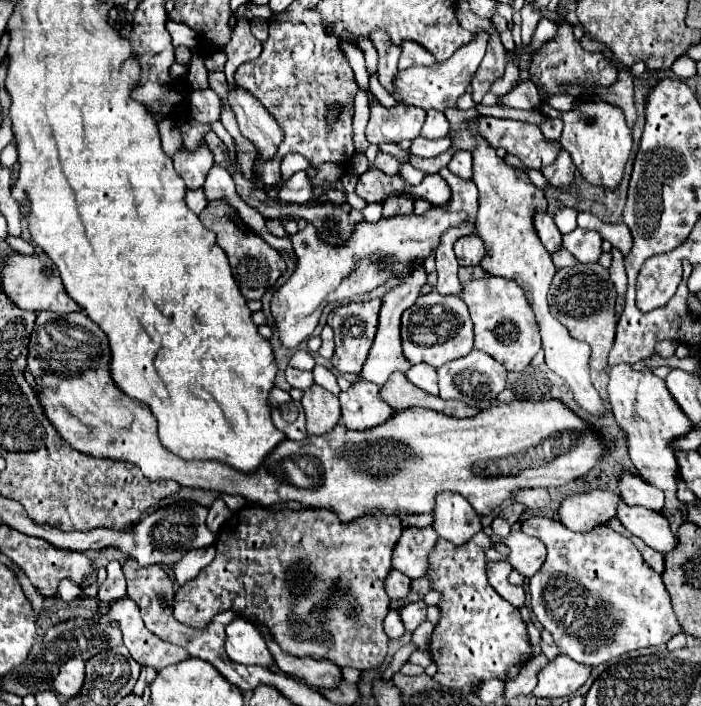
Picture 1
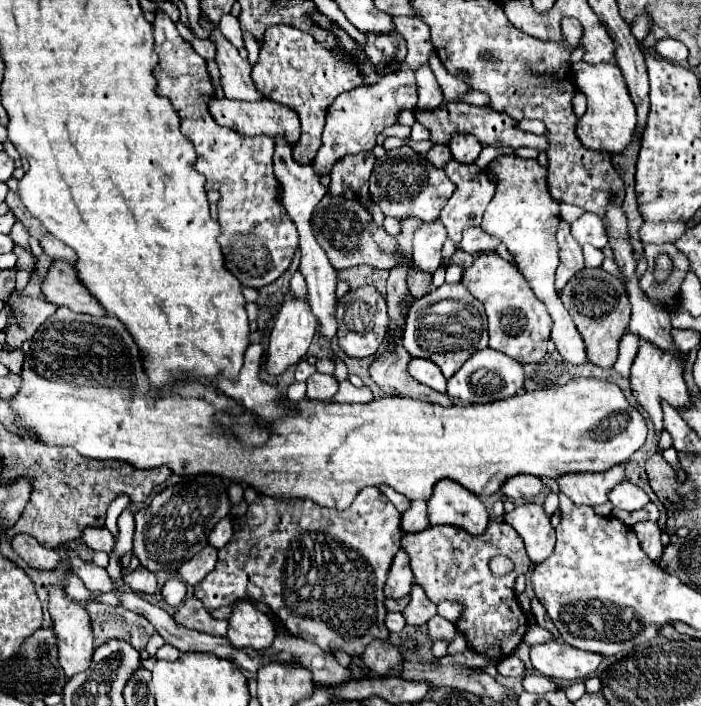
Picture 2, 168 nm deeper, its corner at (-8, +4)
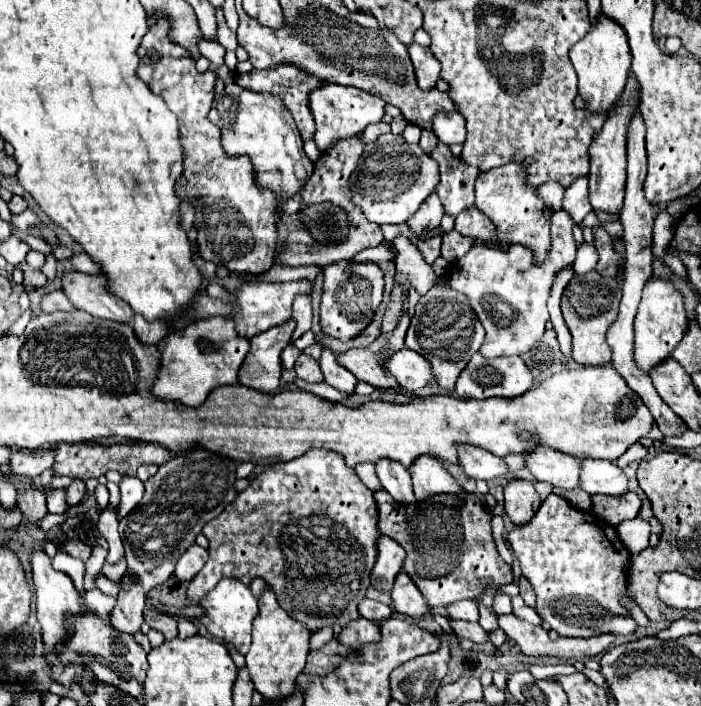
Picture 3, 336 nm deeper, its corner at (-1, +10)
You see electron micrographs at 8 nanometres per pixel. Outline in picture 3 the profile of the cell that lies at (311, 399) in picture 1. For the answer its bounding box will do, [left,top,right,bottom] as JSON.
[294,353,324,383]

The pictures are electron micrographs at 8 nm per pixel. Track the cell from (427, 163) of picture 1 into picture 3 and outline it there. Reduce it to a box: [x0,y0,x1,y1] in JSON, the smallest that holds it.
[419,130,438,153]

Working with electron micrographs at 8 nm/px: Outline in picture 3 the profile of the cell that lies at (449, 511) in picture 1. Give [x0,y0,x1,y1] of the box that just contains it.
[410,457,460,501]

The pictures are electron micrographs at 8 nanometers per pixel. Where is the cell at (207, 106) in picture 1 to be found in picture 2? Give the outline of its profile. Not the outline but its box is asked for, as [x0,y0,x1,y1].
[209,95,299,145]

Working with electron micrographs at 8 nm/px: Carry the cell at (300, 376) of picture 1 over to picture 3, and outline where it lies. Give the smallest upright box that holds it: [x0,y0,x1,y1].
[280,345,300,369]

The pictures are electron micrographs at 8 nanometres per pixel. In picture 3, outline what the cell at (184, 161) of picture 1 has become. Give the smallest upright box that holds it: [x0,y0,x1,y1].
[136,19,278,275]

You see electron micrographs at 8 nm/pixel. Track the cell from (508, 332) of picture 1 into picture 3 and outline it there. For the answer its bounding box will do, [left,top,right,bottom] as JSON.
[448,209,576,357]

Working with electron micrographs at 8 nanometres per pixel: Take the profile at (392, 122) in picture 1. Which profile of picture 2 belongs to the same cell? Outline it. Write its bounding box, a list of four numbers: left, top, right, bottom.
[415,65,443,111]

